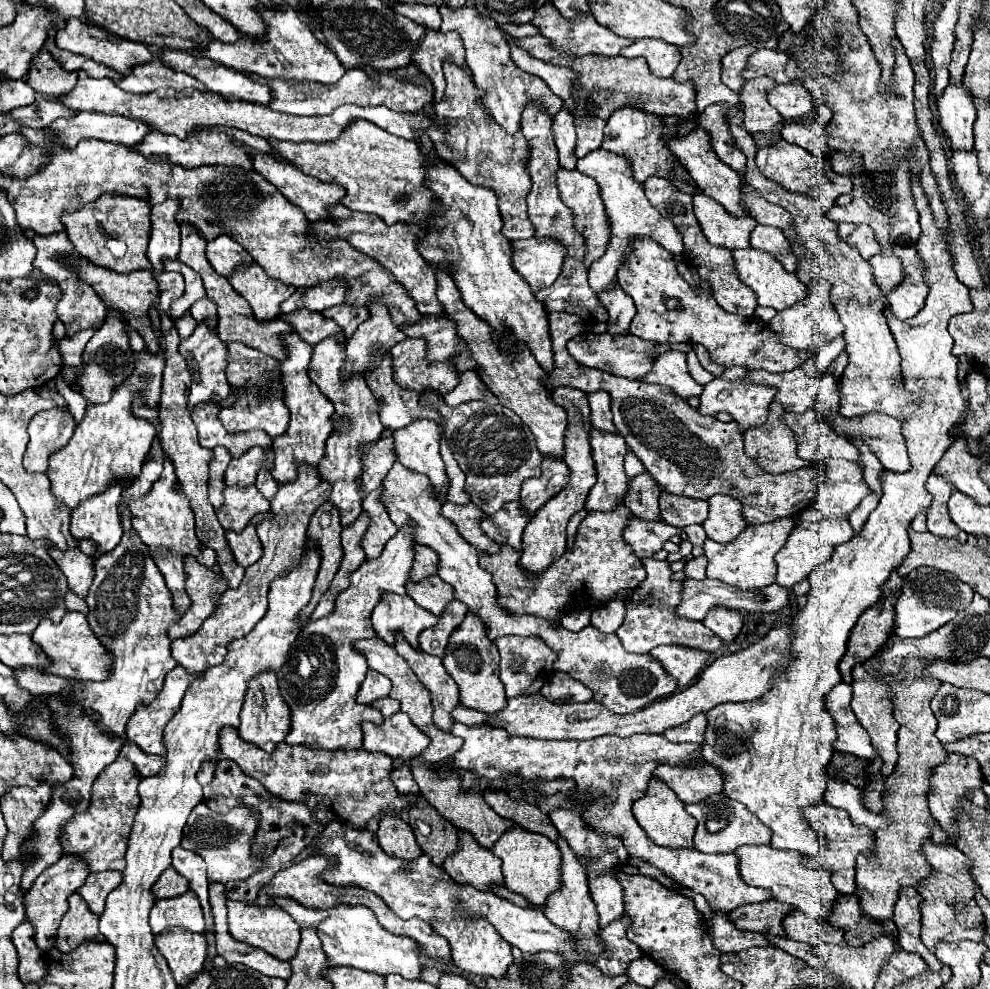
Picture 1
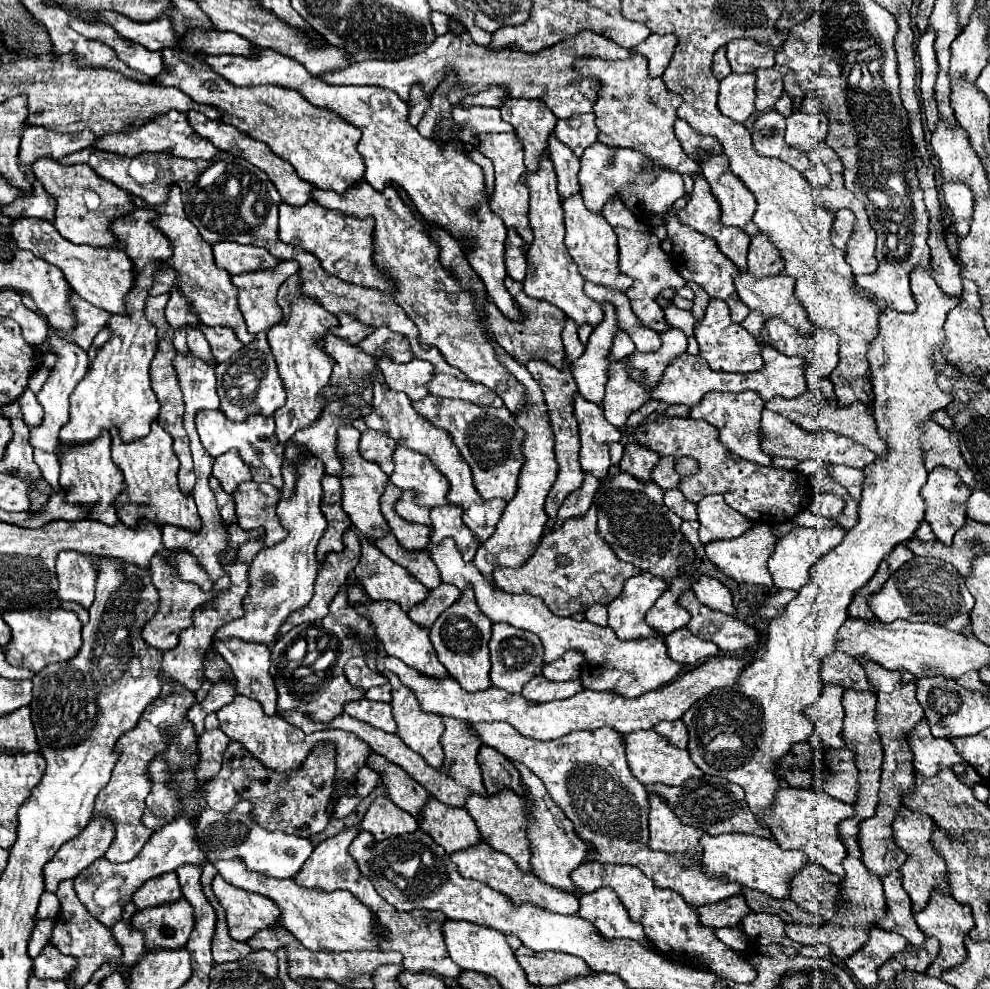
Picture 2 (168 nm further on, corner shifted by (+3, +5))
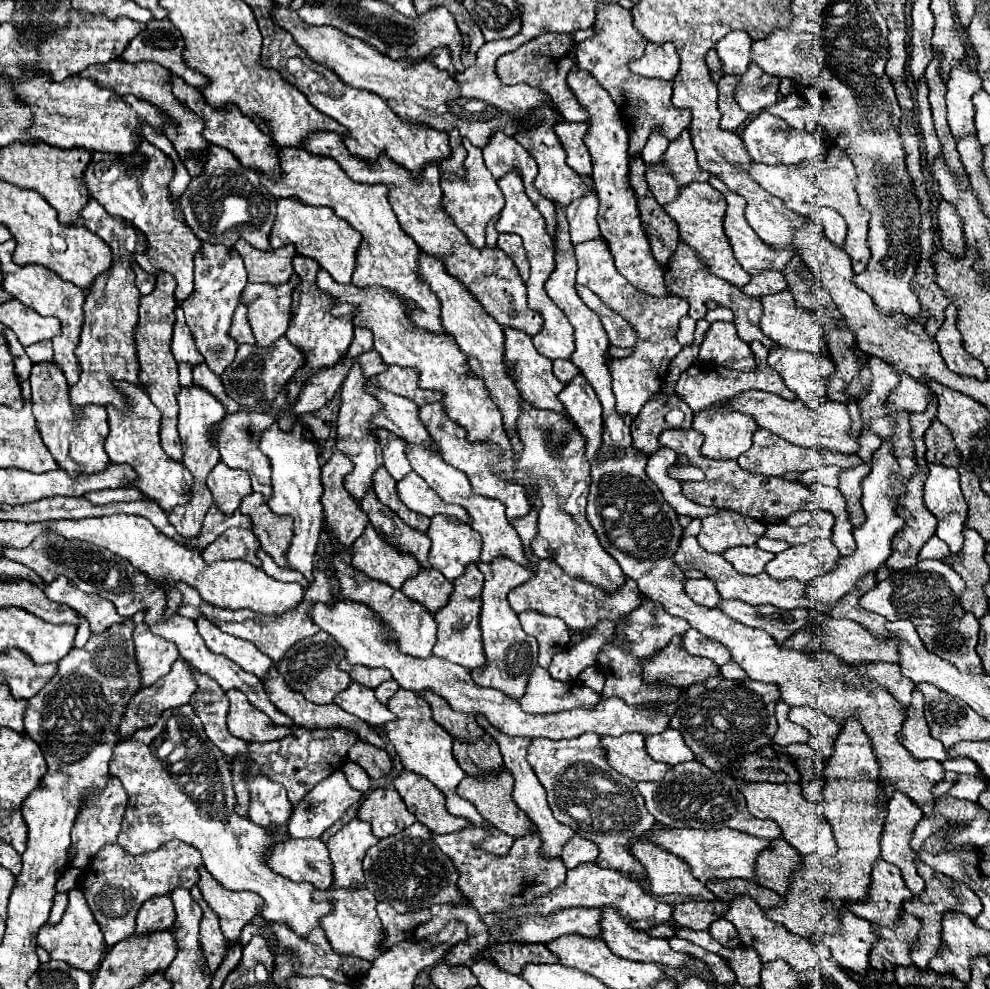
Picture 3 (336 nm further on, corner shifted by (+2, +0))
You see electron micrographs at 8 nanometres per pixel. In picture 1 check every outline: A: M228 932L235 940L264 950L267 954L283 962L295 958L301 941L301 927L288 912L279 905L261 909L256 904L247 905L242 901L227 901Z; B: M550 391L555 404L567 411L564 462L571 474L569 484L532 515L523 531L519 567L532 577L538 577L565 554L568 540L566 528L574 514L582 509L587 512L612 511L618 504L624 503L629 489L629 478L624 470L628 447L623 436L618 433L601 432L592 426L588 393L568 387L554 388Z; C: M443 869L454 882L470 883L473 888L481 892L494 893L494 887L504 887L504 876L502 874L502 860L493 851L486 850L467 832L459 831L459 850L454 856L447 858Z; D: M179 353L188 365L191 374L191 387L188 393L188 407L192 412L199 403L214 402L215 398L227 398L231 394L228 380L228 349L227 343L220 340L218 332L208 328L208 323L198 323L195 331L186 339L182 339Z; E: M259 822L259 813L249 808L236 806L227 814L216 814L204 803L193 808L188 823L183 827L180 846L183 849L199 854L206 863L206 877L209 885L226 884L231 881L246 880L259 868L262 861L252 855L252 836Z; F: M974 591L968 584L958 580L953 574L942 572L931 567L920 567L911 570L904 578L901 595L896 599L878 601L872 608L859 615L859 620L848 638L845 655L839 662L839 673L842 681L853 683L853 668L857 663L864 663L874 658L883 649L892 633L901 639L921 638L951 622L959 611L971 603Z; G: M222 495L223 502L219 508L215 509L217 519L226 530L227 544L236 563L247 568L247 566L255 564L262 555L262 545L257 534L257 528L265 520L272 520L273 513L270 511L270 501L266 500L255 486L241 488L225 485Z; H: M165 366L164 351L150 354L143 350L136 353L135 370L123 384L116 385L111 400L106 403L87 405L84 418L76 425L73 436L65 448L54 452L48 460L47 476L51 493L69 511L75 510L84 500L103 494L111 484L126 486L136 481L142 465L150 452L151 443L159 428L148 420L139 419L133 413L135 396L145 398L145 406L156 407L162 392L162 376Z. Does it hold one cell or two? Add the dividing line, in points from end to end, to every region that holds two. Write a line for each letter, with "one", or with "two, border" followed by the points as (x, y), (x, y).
A: one
B: two, border (593, 427), (589, 432), (589, 442), (594, 461), (595, 483), (587, 493), (584, 508)
C: one
D: one
E: one
F: two, border (896, 599), (894, 603), (894, 632)
G: two, border (270, 511), (255, 514), (239, 532), (233, 530), (226, 531)
H: one

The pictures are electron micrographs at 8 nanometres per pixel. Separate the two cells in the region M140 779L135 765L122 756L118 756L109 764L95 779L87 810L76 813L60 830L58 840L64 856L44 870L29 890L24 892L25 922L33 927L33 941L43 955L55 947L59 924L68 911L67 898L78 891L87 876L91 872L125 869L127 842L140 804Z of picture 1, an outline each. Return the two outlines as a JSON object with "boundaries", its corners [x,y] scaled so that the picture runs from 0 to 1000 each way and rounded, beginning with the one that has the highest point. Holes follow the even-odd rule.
{"boundaries":[[[[123,764],[110,772],[96,788],[88,819],[77,822],[61,839],[59,849],[65,865],[76,866],[85,872],[90,883],[125,880],[128,851],[141,813],[141,788],[136,774]]],[[[65,865],[58,873],[49,876],[36,888],[33,895],[23,905],[25,918],[25,932],[33,937],[33,951],[42,965],[48,965],[56,958],[56,946],[66,922],[69,921],[69,909],[72,904],[77,903],[88,889],[90,880],[85,872],[76,866]]]]}

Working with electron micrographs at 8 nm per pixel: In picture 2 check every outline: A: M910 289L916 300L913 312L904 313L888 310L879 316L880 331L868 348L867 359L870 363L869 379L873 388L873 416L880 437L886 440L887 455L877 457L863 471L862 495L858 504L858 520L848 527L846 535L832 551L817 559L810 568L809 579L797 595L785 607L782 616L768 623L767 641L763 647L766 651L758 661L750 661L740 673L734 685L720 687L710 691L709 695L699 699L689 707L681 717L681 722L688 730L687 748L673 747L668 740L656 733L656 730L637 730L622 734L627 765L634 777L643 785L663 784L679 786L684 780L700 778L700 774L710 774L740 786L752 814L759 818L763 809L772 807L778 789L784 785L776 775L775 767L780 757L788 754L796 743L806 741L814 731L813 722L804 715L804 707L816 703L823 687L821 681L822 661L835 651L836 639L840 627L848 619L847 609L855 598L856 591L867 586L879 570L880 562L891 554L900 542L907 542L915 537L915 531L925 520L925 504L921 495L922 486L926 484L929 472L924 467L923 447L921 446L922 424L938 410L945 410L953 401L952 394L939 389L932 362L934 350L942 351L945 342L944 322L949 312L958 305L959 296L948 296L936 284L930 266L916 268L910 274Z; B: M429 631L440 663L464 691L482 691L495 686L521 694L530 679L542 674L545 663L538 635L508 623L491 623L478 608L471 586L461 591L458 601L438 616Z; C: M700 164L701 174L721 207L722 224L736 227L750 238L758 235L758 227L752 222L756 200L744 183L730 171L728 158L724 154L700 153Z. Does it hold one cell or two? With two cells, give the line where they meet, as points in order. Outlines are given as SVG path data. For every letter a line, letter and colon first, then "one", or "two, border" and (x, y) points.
A: two, border (687, 748), (689, 757), (703, 773)
B: two, border (493, 623), (490, 628), (490, 638), (488, 641), (490, 661), (488, 675), (493, 685)
C: one

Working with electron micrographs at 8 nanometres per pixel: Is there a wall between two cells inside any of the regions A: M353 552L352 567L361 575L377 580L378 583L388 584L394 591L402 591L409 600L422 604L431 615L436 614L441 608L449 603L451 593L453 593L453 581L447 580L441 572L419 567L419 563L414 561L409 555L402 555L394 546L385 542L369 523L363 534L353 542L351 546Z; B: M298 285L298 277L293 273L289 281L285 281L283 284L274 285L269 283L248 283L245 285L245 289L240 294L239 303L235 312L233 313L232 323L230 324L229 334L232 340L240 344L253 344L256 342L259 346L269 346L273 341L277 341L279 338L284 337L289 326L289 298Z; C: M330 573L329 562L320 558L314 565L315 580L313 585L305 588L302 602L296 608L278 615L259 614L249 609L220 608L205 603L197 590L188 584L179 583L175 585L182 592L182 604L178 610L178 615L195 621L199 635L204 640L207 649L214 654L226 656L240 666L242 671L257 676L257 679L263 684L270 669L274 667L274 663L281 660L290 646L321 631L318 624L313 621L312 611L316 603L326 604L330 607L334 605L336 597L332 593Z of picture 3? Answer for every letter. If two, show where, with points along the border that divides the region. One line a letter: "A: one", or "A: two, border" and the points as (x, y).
A: two, border (420, 568), (415, 576), (409, 578), (402, 585), (401, 590)
B: two, border (240, 305), (243, 305), (247, 310), (247, 320), (255, 341)
C: two, border (195, 621), (204, 616), (222, 631), (250, 641), (274, 662)

